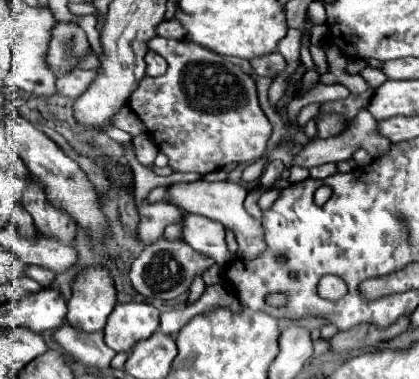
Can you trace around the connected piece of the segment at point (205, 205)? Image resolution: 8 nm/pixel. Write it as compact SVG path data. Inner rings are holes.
M198 180L198 182L190 182L190 184L170 184L166 186L166 202L182 208L188 214L200 214L206 218L212 218L220 224L224 224L226 228L232 228L232 232L236 234L238 240L238 254L244 260L252 260L256 256L260 256L260 252L264 252L266 244L264 244L264 236L262 236L262 224L254 218L250 218L250 214L244 210L242 202L246 198L248 190L242 188L236 182L206 182L206 180Z

